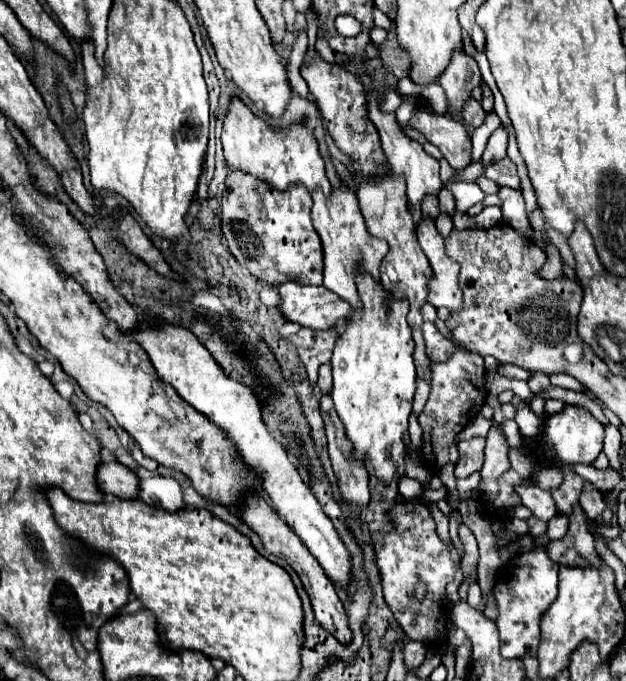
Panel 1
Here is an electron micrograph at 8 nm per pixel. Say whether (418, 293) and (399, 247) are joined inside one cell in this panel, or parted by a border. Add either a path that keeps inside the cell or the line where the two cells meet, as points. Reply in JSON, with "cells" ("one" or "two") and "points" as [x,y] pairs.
{"cells":"one","points":[[419,292],[415,285]]}

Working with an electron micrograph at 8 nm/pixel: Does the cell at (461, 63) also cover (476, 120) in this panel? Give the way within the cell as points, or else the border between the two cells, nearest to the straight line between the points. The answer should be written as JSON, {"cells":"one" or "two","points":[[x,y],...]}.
{"cells":"two","points":[[463,116],[464,107],[467,106],[467,104],[470,102],[472,98]]}

